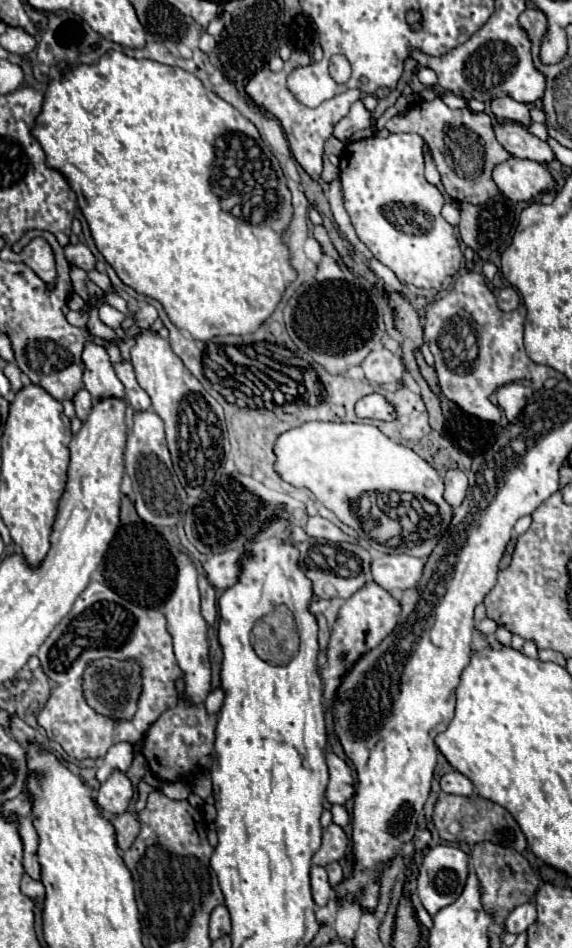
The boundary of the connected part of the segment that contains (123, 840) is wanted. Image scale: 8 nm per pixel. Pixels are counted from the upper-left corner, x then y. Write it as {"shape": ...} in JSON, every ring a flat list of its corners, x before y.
{"shape":[[126,811,122,815,108,815,108,821,114,825,116,829,116,841,118,841,118,847,122,851,126,851,134,839,138,837,138,831,140,831,140,823,138,823,138,815,134,811]]}

